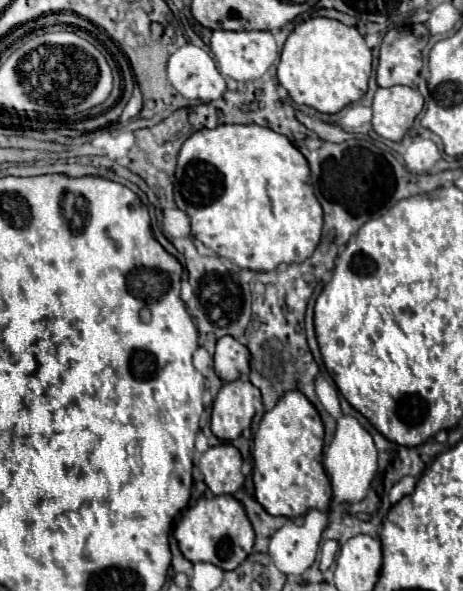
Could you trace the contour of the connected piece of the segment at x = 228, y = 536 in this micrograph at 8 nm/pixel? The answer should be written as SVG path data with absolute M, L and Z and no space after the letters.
M216 495L212 499L200 497L198 503L190 507L180 519L174 537L188 561L208 561L222 567L224 571L236 569L250 555L254 545L252 523L248 521L242 503L236 501L232 495Z

